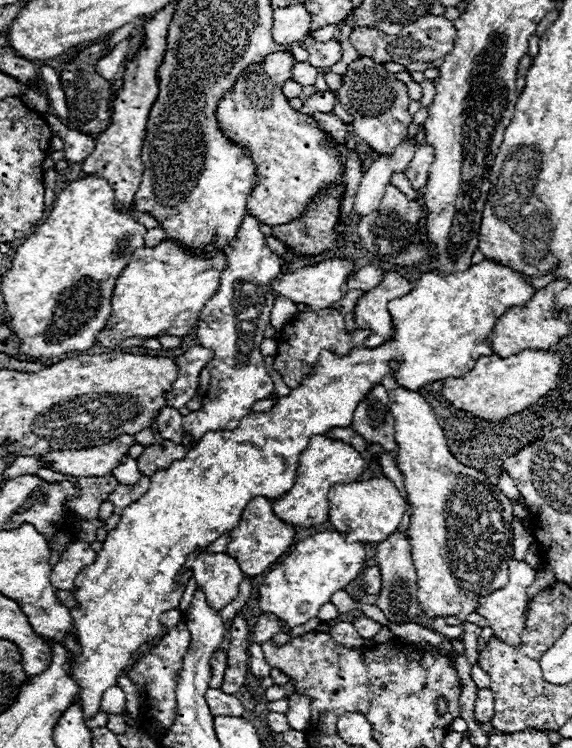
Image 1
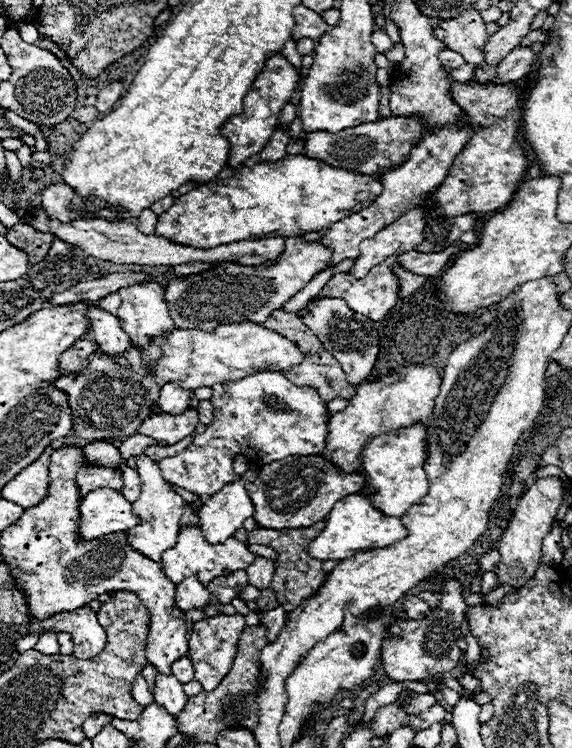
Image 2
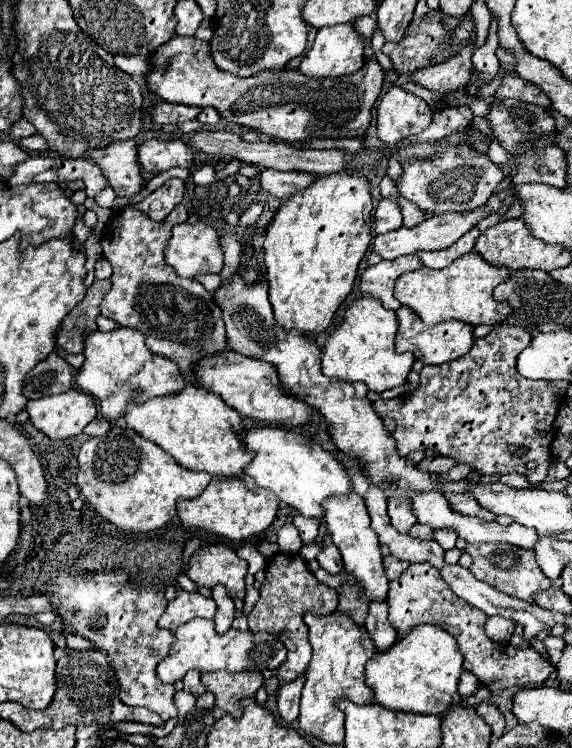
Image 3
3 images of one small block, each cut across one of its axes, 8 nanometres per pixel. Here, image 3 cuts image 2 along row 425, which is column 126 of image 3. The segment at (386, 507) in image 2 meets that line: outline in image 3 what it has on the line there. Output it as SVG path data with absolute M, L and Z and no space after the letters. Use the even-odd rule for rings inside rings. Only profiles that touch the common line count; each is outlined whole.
M192 384L180 394L152 398L142 406L132 404L124 418L142 438L162 446L180 466L194 472L208 472L216 478L236 478L242 476L246 464L254 460L254 452L244 444L246 430L240 414L234 408L228 408L218 394Z

